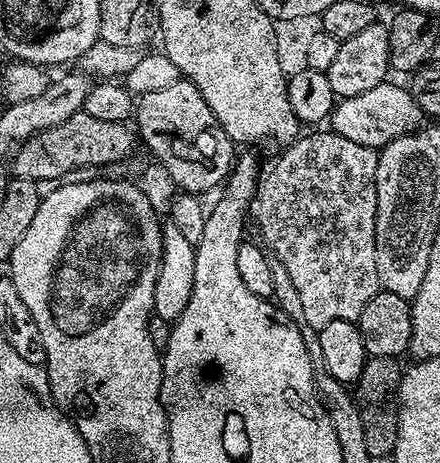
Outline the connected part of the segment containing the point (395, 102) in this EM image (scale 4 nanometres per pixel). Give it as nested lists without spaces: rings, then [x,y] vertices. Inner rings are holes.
[[[387,81],[376,85],[376,89],[368,89],[368,93],[360,93],[360,97],[338,99],[328,120],[328,127],[340,137],[356,141],[356,145],[381,149],[396,141],[396,137],[404,137],[417,131],[423,123],[424,116],[420,105],[416,105],[409,90],[405,86],[397,87],[393,81]]]

